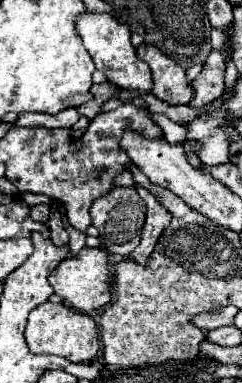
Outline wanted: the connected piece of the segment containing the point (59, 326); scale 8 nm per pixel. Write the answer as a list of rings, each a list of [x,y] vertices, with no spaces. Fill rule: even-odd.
[[[54,302],[40,304],[30,312],[26,324],[26,342],[34,354],[58,354],[70,362],[90,362],[100,350],[100,334],[94,318]]]

